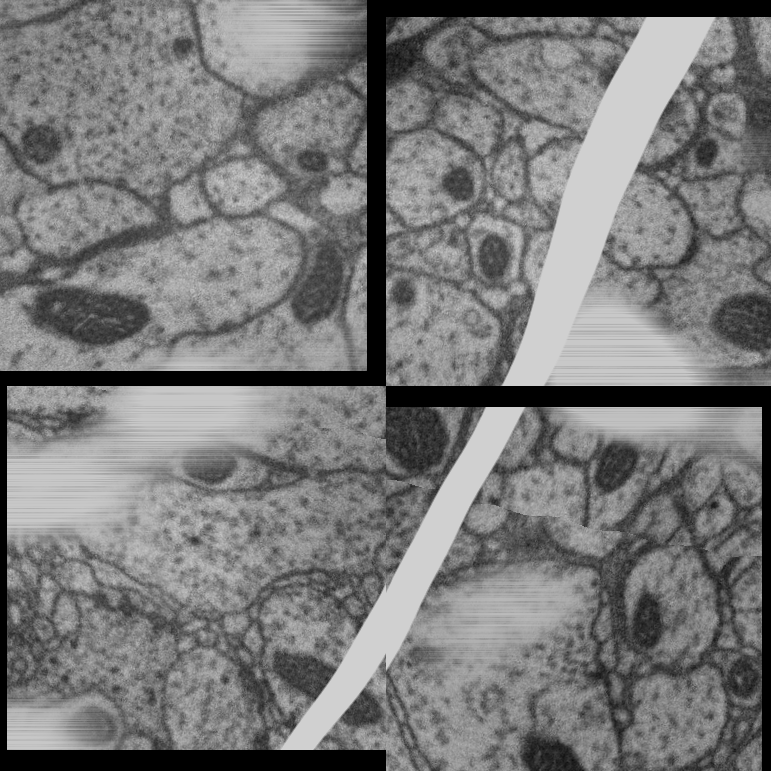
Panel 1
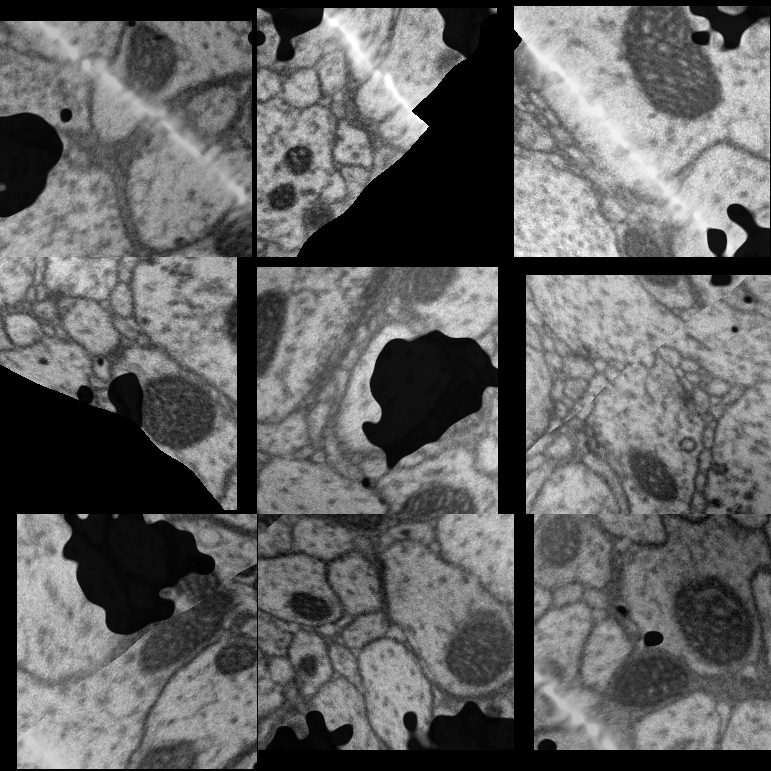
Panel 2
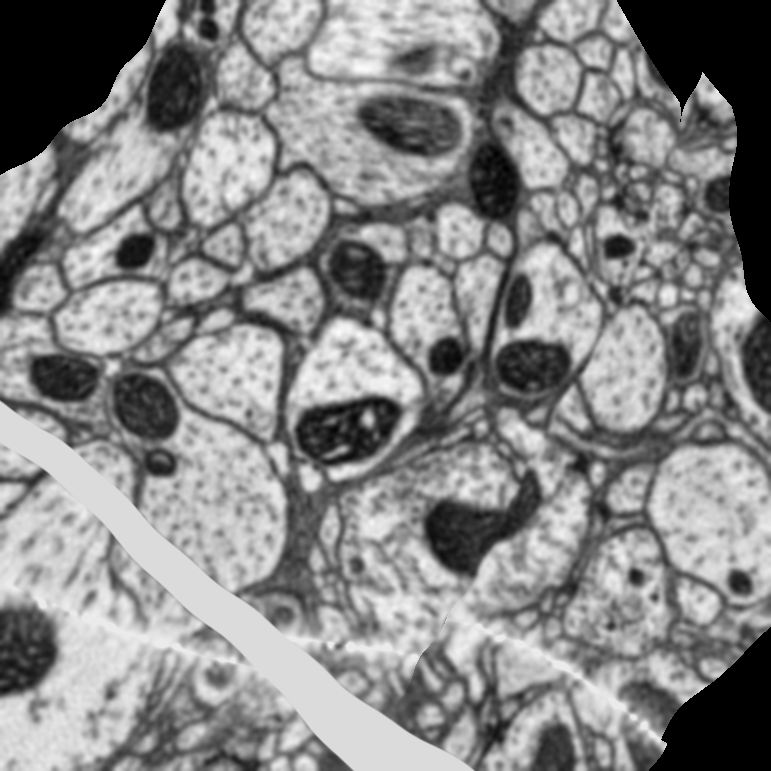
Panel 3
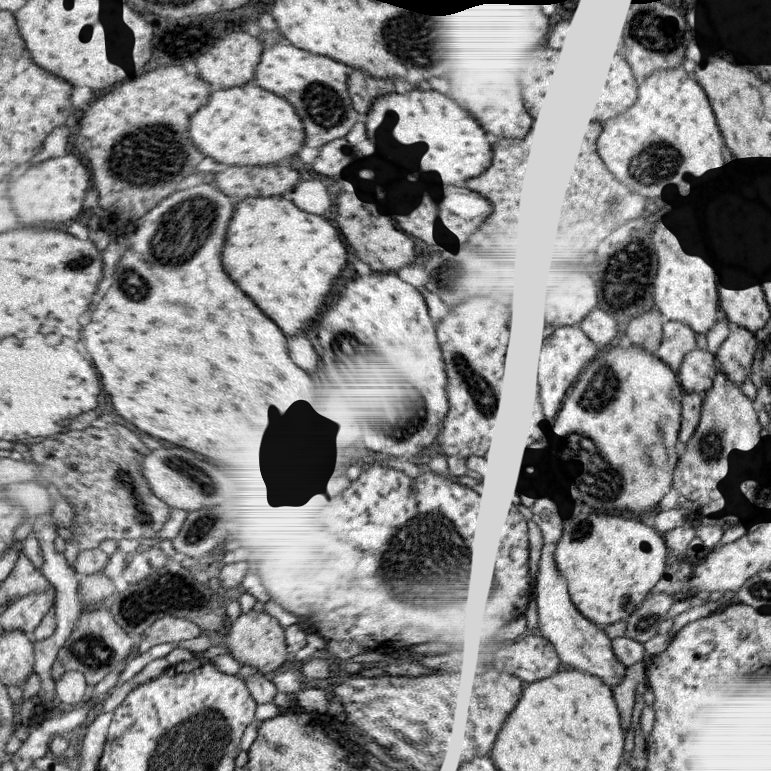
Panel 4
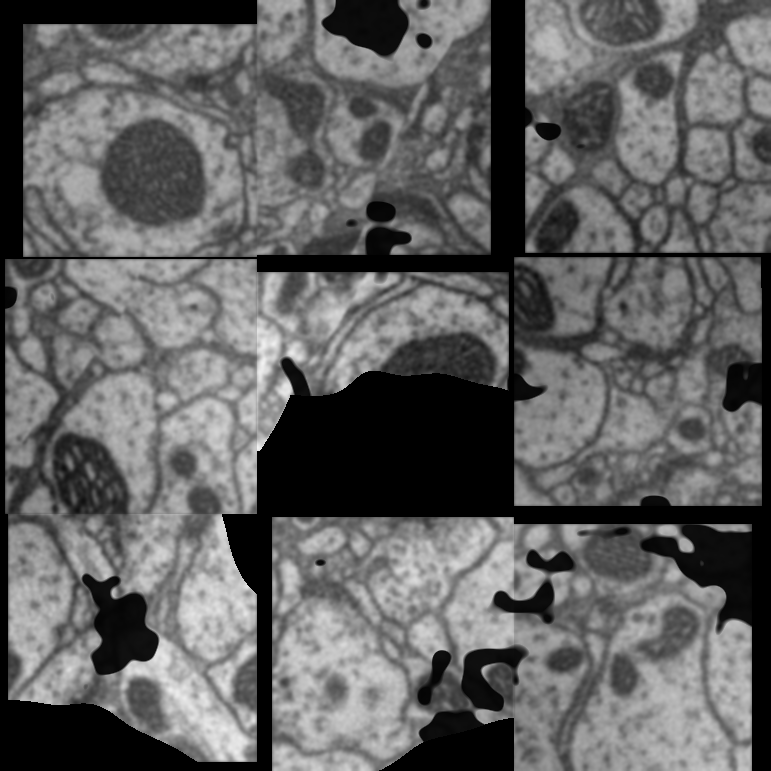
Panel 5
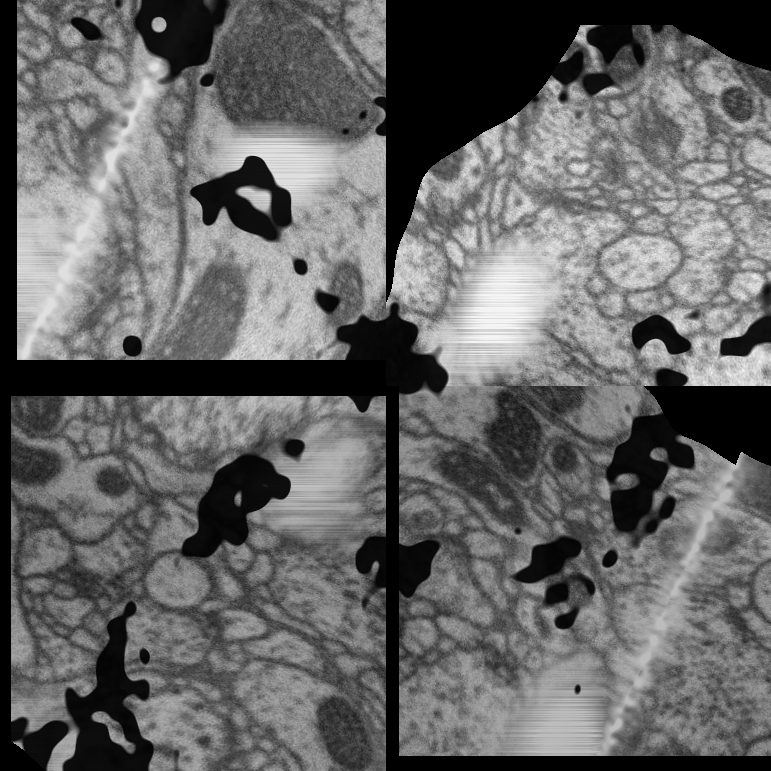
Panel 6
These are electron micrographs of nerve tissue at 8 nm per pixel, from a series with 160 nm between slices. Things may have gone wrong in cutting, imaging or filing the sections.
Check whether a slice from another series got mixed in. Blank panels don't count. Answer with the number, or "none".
6

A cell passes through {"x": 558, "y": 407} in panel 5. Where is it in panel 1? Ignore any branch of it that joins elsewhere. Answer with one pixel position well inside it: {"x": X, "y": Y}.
{"x": 677, "y": 719}

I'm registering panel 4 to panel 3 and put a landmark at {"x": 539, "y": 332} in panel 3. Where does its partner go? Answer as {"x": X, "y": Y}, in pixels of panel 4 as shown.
{"x": 603, "y": 459}

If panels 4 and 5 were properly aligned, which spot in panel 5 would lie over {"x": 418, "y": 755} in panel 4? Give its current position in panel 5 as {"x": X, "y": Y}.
{"x": 408, "y": 630}

